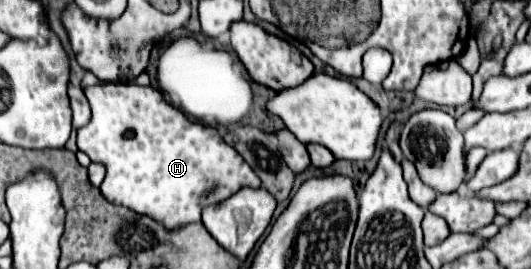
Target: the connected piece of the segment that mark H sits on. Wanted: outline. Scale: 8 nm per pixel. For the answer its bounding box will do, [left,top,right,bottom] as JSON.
[78,83,260,231]

